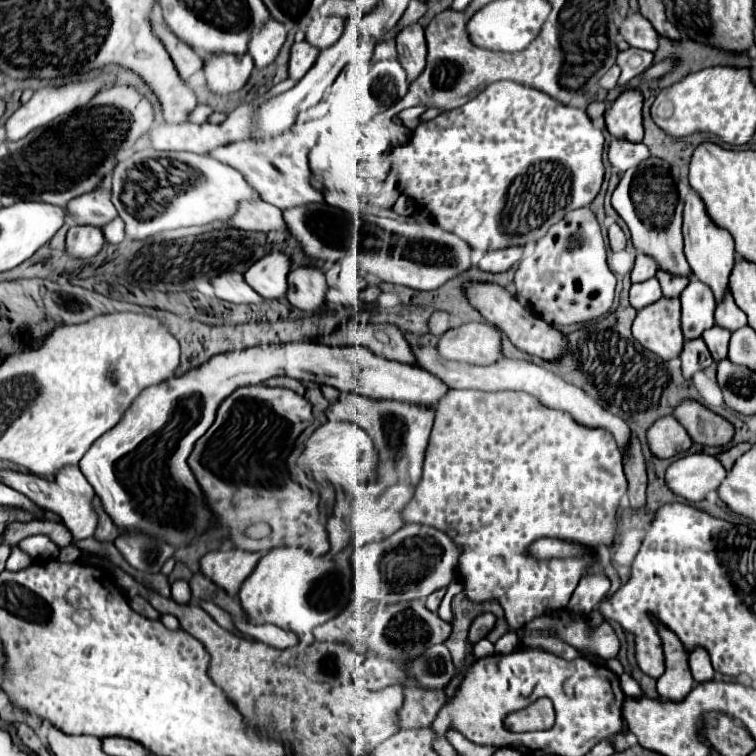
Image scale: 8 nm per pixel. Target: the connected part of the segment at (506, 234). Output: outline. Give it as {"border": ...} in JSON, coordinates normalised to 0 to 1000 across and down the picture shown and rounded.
{"border":[[[667,106],[667,108],[648,111],[643,119],[638,119],[627,132],[616,135],[614,140],[595,146],[595,148],[587,148],[569,161],[556,161],[550,167],[542,188],[521,196],[521,201],[519,201],[519,230],[526,235],[532,254],[550,267],[553,278],[558,278],[558,275],[569,278],[574,283],[579,299],[585,299],[590,307],[598,307],[598,310],[608,312],[611,317],[616,317],[632,336],[640,336],[646,331],[659,331],[659,328],[672,328],[672,325],[685,325],[685,323],[690,325],[690,323],[698,323],[704,317],[714,317],[733,294],[746,288],[749,280],[780,270],[788,262],[788,257],[794,254],[794,246],[799,241],[799,209],[796,209],[799,206],[799,190],[802,190],[802,185],[799,185],[796,172],[786,169],[775,146],[743,138],[743,135],[728,130],[725,124],[717,124],[714,119],[696,116],[690,111]]]}

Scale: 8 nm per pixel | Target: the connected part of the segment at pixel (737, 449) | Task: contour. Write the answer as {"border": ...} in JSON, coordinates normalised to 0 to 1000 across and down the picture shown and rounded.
{"border":[[[979,585],[979,587],[974,587],[974,590],[968,590],[968,593],[958,595],[958,598],[952,598],[947,606],[955,611],[955,616],[958,616],[960,622],[966,622],[968,614],[971,614],[971,608],[974,608],[979,601],[984,601],[989,593],[992,593],[989,585]]]}

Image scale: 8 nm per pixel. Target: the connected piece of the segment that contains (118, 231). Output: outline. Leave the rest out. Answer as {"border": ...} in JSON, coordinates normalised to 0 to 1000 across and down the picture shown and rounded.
{"border":[[[151,288],[140,299],[135,299],[135,307],[138,307],[140,320],[146,320],[146,323],[159,323],[167,315],[164,312],[164,299],[161,299],[161,291],[159,288]]]}

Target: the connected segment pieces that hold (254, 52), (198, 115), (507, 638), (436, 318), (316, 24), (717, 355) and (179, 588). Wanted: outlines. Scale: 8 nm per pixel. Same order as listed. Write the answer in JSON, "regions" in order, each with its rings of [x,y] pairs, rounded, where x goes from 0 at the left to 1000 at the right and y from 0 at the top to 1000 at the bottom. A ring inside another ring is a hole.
{"regions":[[[[354,26],[341,40],[341,45],[336,45],[333,53],[331,53],[328,71],[336,77],[336,87],[339,90],[357,87],[368,77],[370,63],[373,63],[376,56],[378,56],[378,40],[376,40],[376,34],[370,29]]],[[[259,140],[259,146],[251,151],[251,161],[257,161],[257,164],[270,164],[272,159],[275,159],[275,153],[280,151],[280,143],[278,140]]],[[[680,833],[669,836],[653,854],[656,854],[656,865],[672,865],[672,862],[677,862],[685,854],[685,847],[683,847]]],[[[574,410],[571,418],[569,418],[569,423],[566,423],[566,437],[569,437],[569,442],[582,444],[582,442],[587,442],[593,434],[595,434],[595,418],[593,418],[593,413]]],[[[421,21],[413,26],[407,42],[405,42],[405,53],[429,66],[437,63],[447,48],[452,48],[458,34],[458,24],[447,24],[447,21]]],[[[944,431],[944,434],[939,434],[939,437],[934,437],[929,442],[929,450],[934,452],[944,479],[952,479],[955,474],[963,471],[963,450],[966,450],[966,439],[963,437],[958,437],[952,431]]],[[[235,767],[228,772],[228,794],[235,799],[249,799],[251,796],[251,775],[243,767]]]]}

